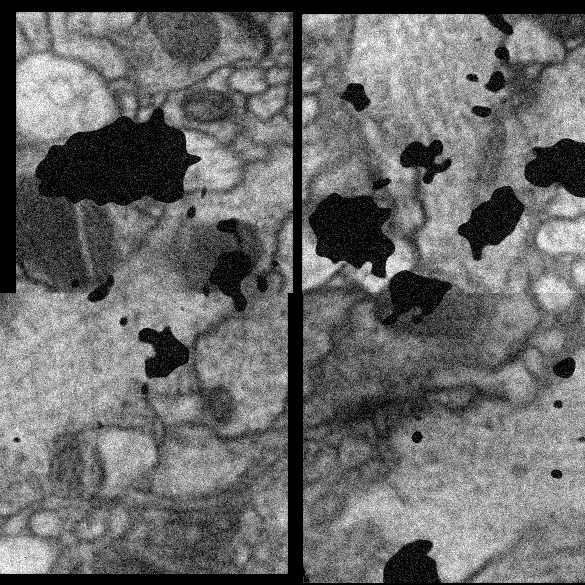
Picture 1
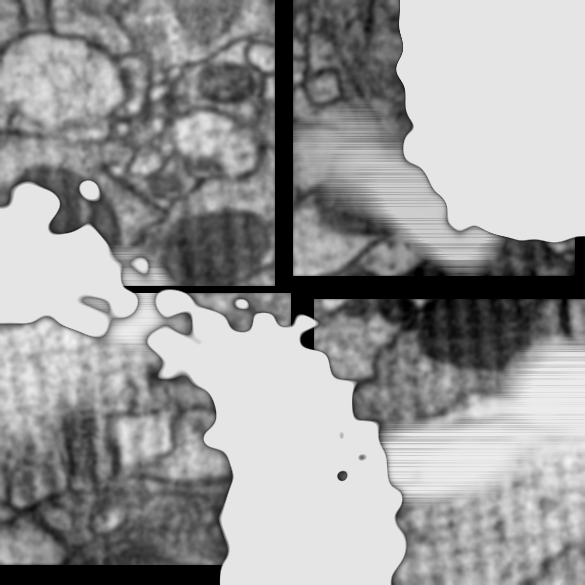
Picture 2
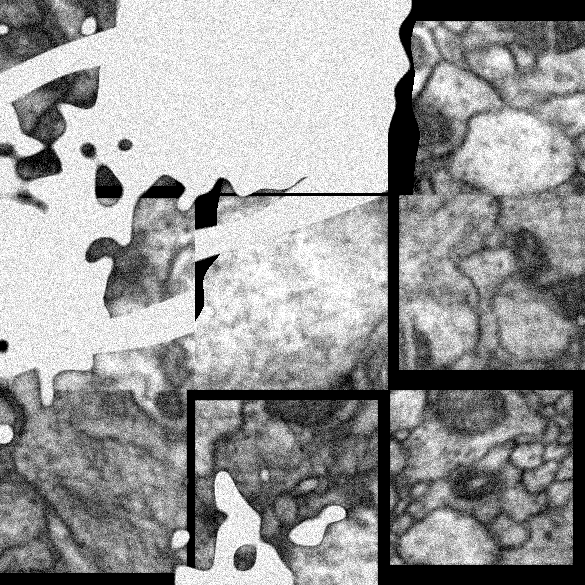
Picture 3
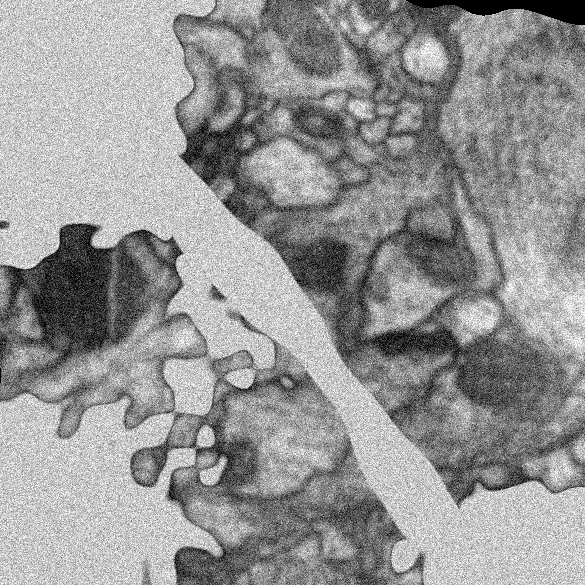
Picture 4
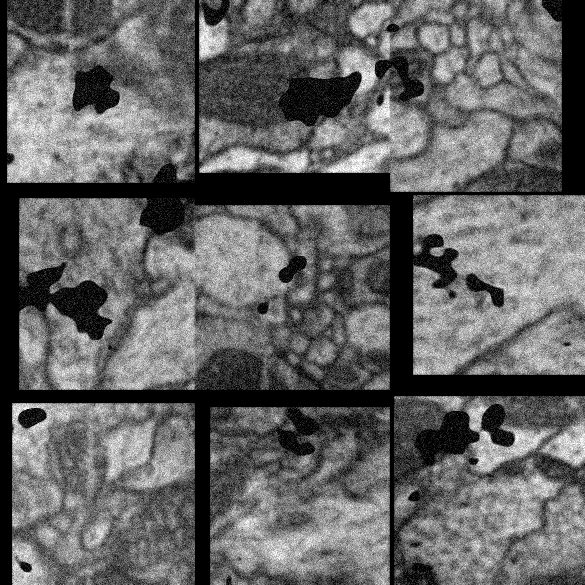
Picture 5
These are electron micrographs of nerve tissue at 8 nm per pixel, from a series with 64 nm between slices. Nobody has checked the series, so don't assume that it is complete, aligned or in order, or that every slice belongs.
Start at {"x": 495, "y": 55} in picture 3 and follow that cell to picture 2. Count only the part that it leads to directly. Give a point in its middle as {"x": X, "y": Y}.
{"x": 35, "y": 0}

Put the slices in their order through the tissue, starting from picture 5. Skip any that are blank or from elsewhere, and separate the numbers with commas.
5, 2, 1, 4, 3

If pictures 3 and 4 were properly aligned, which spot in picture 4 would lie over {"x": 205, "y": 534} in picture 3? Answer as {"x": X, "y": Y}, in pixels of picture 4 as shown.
{"x": 301, "y": 535}

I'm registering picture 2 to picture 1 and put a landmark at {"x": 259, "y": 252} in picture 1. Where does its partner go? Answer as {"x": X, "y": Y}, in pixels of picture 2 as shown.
{"x": 265, "y": 244}

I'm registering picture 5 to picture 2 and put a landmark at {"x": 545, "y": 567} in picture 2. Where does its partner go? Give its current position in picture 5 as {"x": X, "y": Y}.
{"x": 519, "y": 335}

